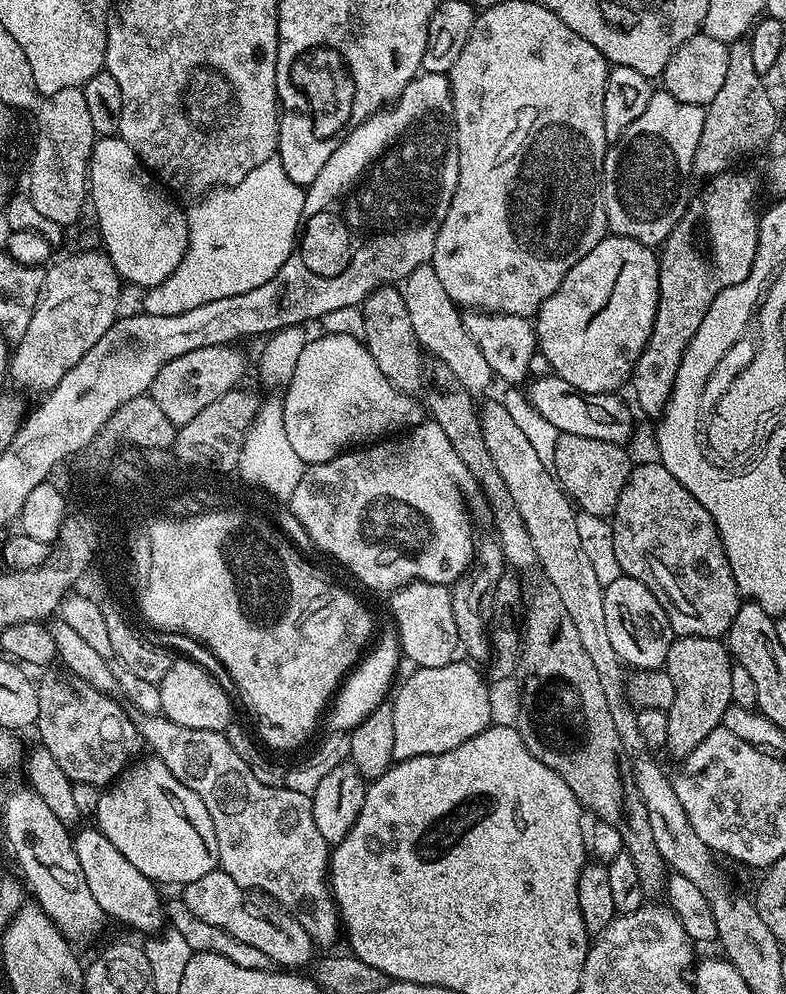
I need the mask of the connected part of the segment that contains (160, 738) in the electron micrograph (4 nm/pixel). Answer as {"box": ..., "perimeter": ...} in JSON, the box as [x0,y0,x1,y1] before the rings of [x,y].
{"box":[138,714,342,945],"perimeter":[[[163,714],[141,715],[138,720],[138,727],[141,741],[143,741],[147,747],[149,744],[149,746],[156,751],[153,752],[155,759],[166,762],[170,774],[174,774],[174,778],[178,778],[178,782],[182,782],[190,790],[194,790],[194,794],[198,794],[198,798],[202,798],[202,802],[206,802],[206,810],[210,810],[210,822],[214,822],[214,838],[218,838],[219,871],[230,874],[230,878],[234,878],[234,882],[238,882],[240,888],[255,890],[267,896],[268,899],[276,901],[281,908],[285,908],[287,912],[302,925],[306,930],[306,934],[310,934],[313,945],[332,944],[336,939],[341,939],[342,925],[340,922],[340,913],[336,910],[336,901],[332,898],[332,890],[328,878],[330,845],[326,842],[326,838],[322,838],[322,834],[314,822],[312,797],[283,786],[258,782],[258,778],[254,778],[250,766],[246,766],[243,758],[234,751],[234,746],[230,746],[228,737],[224,732],[215,732],[214,730],[190,730],[190,726],[178,726],[178,722],[170,722]]]}

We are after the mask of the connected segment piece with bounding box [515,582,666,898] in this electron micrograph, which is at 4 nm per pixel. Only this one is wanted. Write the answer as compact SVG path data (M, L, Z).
M547 582L539 583L532 588L532 601L529 602L528 613L524 616L522 639L518 644L518 663L515 675L520 676L520 724L518 723L520 737L522 742L526 742L526 750L530 750L530 754L534 754L534 758L538 758L538 762L550 766L550 770L554 770L554 774L558 774L562 778L562 782L566 782L566 786L570 786L570 790L574 790L574 794L580 799L581 809L593 812L600 820L610 822L610 826L614 826L614 830L618 830L624 851L628 853L629 858L633 859L634 866L638 870L638 878L642 881L645 897L652 898L655 892L663 893L665 891L666 865L662 854L658 854L657 844L654 843L654 833L650 827L650 814L646 814L646 806L640 795L636 793L636 786L626 771L626 760L622 755L618 730L614 726L614 717L610 714L610 706L606 706L606 694L602 694L602 681L598 679L598 670L594 670L594 662L590 662L590 654L586 654L586 650L582 650L582 641L578 638L578 630L574 627L574 621L571 620L570 614L566 614L566 606L562 606L562 598L558 598L558 590L554 590L554 586Z

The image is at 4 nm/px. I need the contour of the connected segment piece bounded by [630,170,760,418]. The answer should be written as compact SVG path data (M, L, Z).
M729 170L722 172L717 176L709 179L704 189L700 193L693 195L688 202L688 209L682 214L682 218L674 226L672 233L665 238L662 247L658 252L658 259L660 262L660 273L658 274L658 304L656 306L656 313L654 314L654 324L652 326L652 333L646 342L646 346L642 350L642 354L638 358L638 362L634 366L632 375L630 377L630 389L636 395L635 407L645 412L648 416L653 418L659 417L663 413L666 402L670 398L670 394L674 388L674 378L678 374L678 366L682 362L682 354L686 354L686 350L690 346L690 338L694 338L694 334L698 334L698 326L702 326L702 318L706 318L706 310L710 310L710 302L714 302L714 298L718 298L718 294L722 294L722 290L726 290L730 286L734 286L738 282L742 282L750 274L750 270L754 266L754 258L758 250L758 230L760 229L760 216L758 215L758 208L756 212L756 180L752 176L747 176L744 172L736 172L737 170Z

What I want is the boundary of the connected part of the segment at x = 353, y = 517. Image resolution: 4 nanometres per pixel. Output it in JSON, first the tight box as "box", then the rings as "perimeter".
{"box":[290,418,477,594],"perimeter":[[[428,418],[399,438],[345,450],[330,462],[307,465],[298,478],[290,507],[318,551],[333,556],[366,587],[388,594],[413,580],[451,586],[471,568],[477,541],[472,540],[472,524],[464,513],[460,488],[471,489],[473,484],[470,470],[454,454],[446,430]]]}

